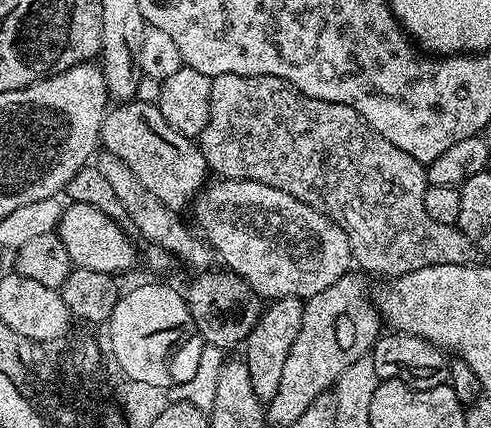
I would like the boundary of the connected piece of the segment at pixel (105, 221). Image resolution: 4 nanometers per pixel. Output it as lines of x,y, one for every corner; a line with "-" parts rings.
71,201
63,210
57,232
61,243
65,243
65,251
69,251
74,268
120,275
134,263
135,245
127,238
128,230
119,225
122,224
116,218
105,215
105,211
89,203

